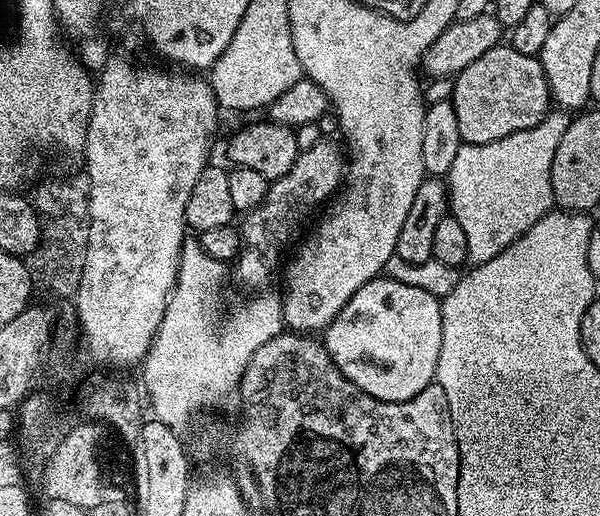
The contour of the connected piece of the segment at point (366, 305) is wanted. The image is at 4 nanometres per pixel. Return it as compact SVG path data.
M386 275L374 277L341 311L321 337L321 344L331 356L331 362L359 388L360 393L373 395L378 401L408 401L435 381L437 359L441 355L441 301L421 291L421 287L409 287Z

